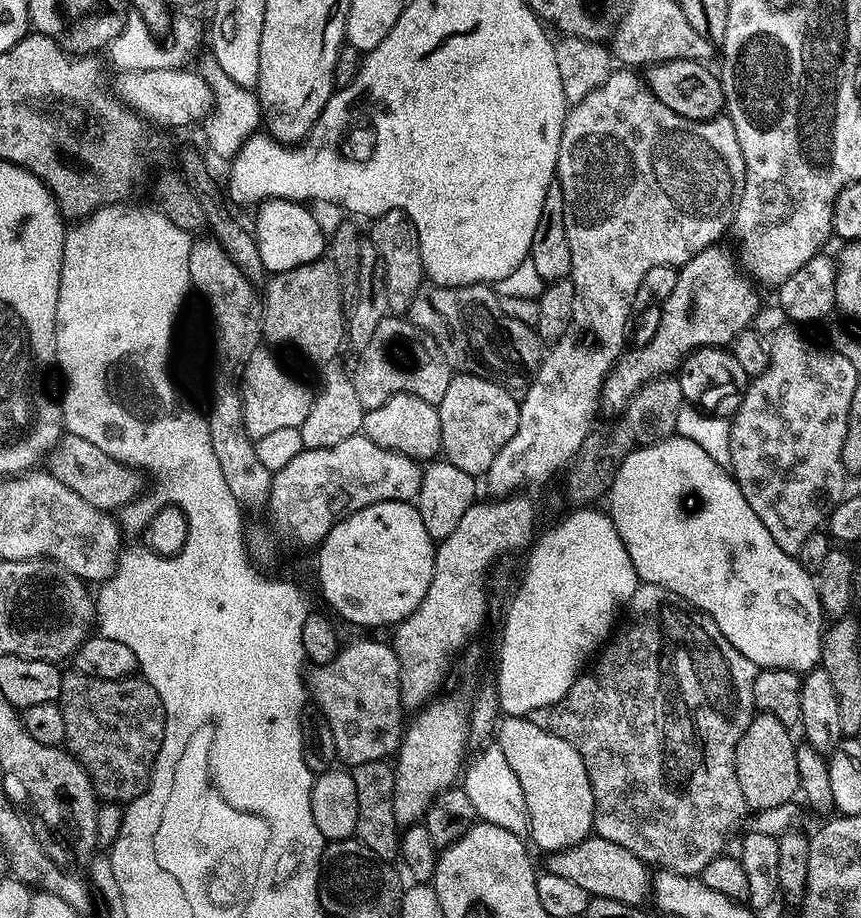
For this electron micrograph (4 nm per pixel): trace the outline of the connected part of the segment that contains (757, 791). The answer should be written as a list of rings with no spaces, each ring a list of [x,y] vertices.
[[[765,714],[753,715],[750,726],[746,726],[736,747],[738,786],[742,786],[742,798],[746,798],[749,809],[759,813],[791,804],[797,799],[800,779],[796,745],[793,733],[788,732],[786,726],[778,722],[778,718]]]

